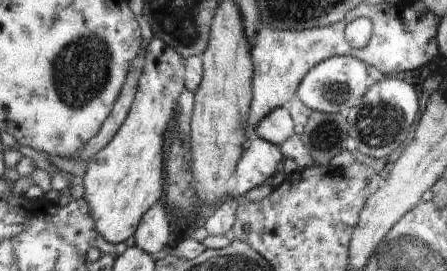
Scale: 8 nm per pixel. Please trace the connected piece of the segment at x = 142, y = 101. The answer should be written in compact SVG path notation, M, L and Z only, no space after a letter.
M153 37L147 46L145 66L125 122L109 144L87 161L85 176L79 180L85 189L83 200L87 202L97 234L109 244L133 239L145 212L163 201L163 144L165 133L178 114L177 100L186 88L184 81L184 59L175 49Z

